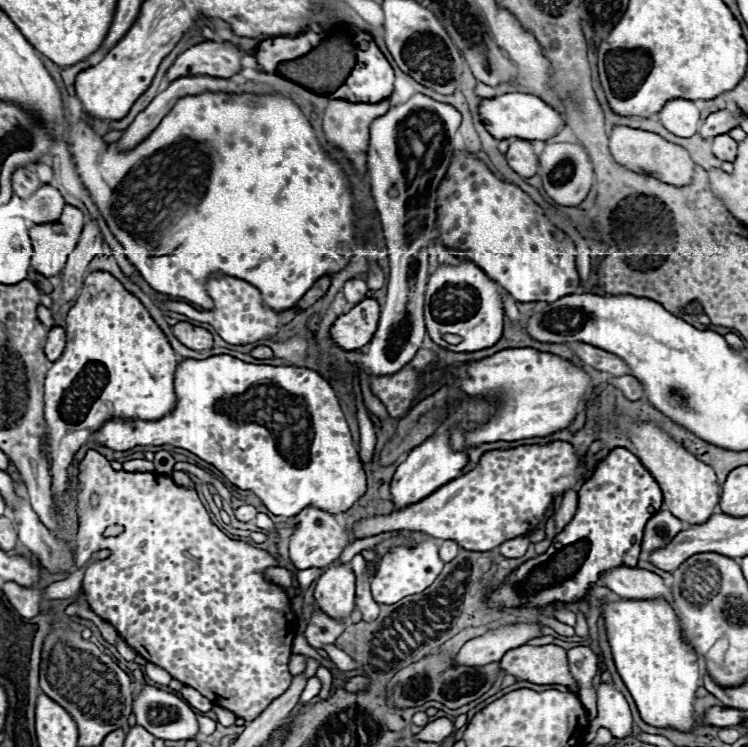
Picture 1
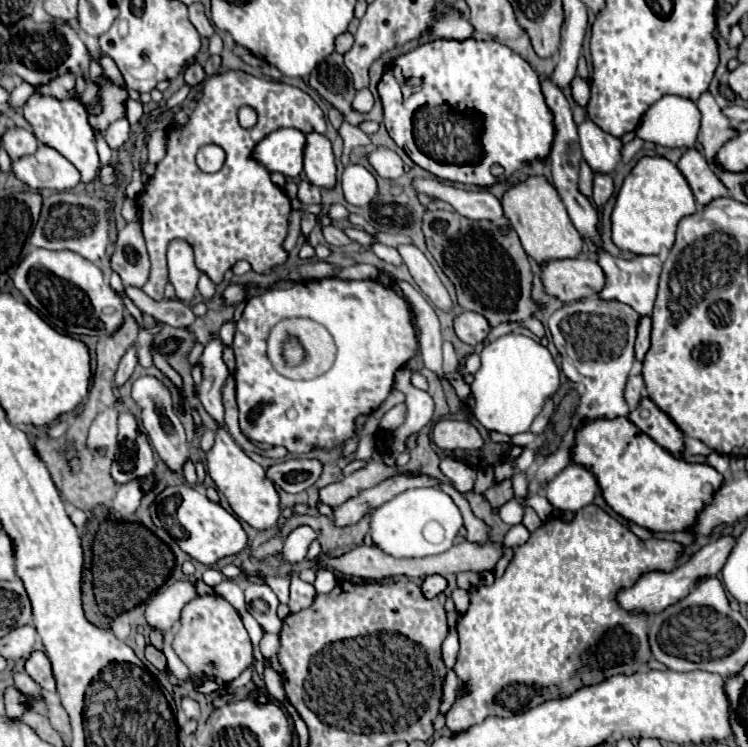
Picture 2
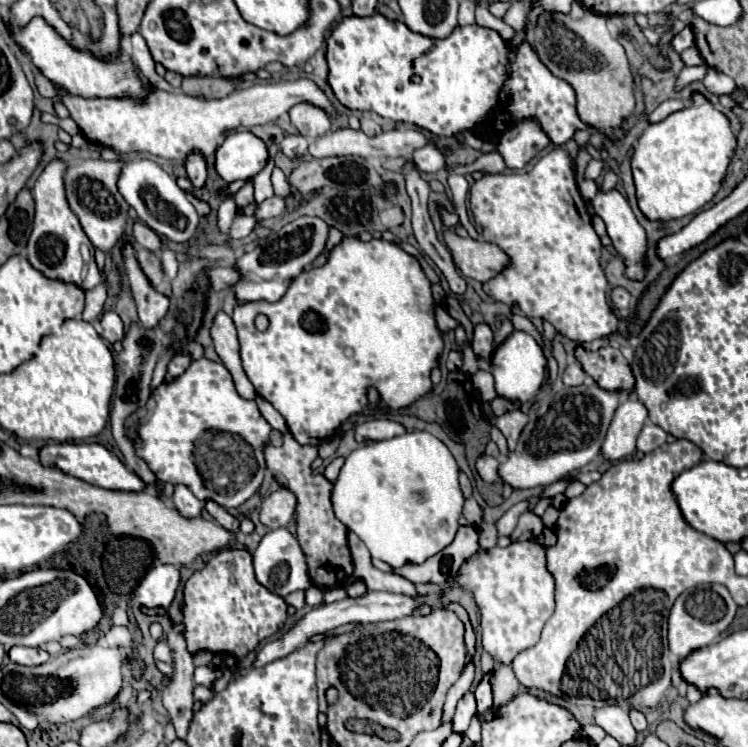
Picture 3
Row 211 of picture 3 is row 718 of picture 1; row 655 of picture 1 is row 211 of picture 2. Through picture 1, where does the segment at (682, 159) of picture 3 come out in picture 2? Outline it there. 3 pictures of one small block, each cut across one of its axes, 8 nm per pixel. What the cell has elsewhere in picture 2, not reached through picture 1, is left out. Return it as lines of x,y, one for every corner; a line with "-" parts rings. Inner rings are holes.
644,156
634,168
632,172
626,176
618,196
616,196
616,204
612,210
612,242
626,252
638,254
638,256
658,256
664,248
670,250
674,246
674,234
676,234
676,224
680,222
680,218
694,214
696,206
694,206
694,194
686,182
686,178
680,174
680,170
668,162
666,158
660,156

